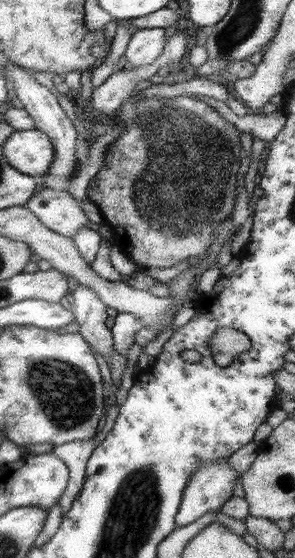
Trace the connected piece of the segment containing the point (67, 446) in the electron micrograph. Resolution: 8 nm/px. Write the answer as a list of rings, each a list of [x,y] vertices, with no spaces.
[[[95,438],[89,439],[89,441],[63,443],[53,449],[53,454],[65,462],[70,471],[67,487],[58,503],[63,516],[71,510],[72,503],[81,491],[86,474],[86,463],[95,449]]]

